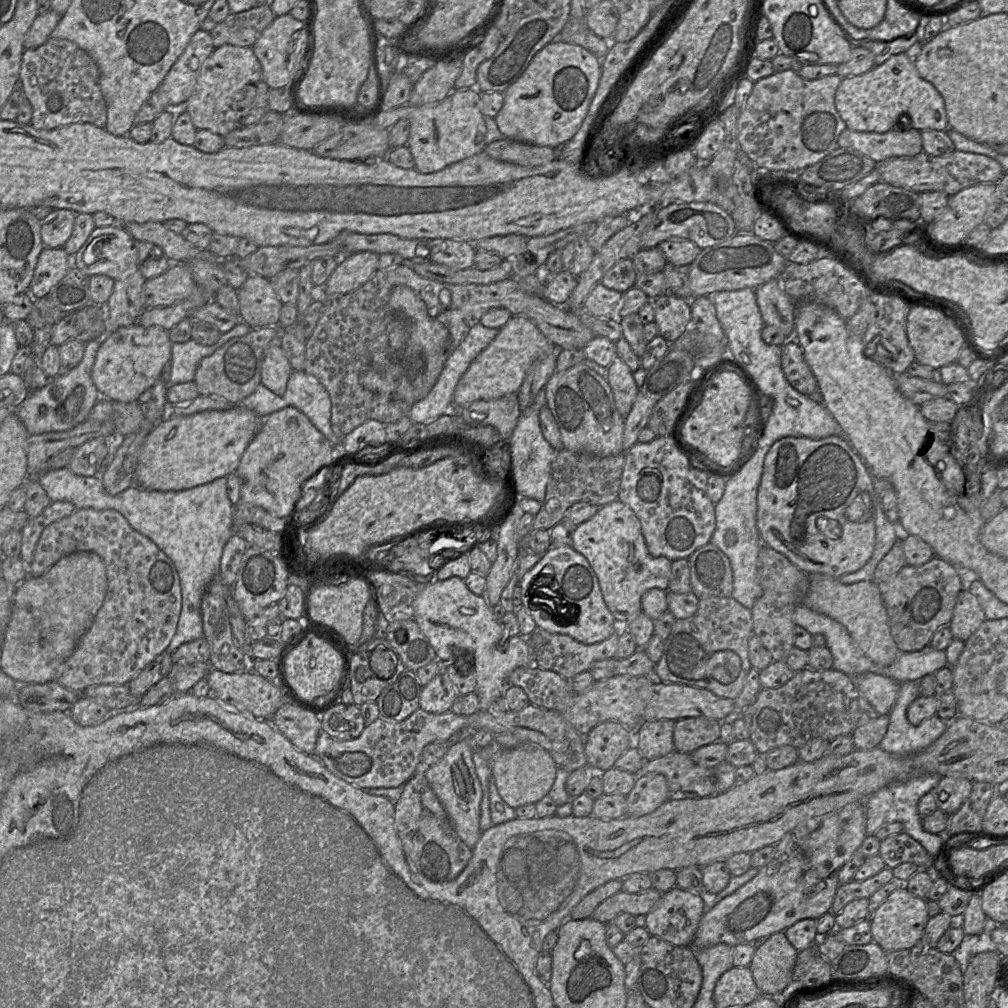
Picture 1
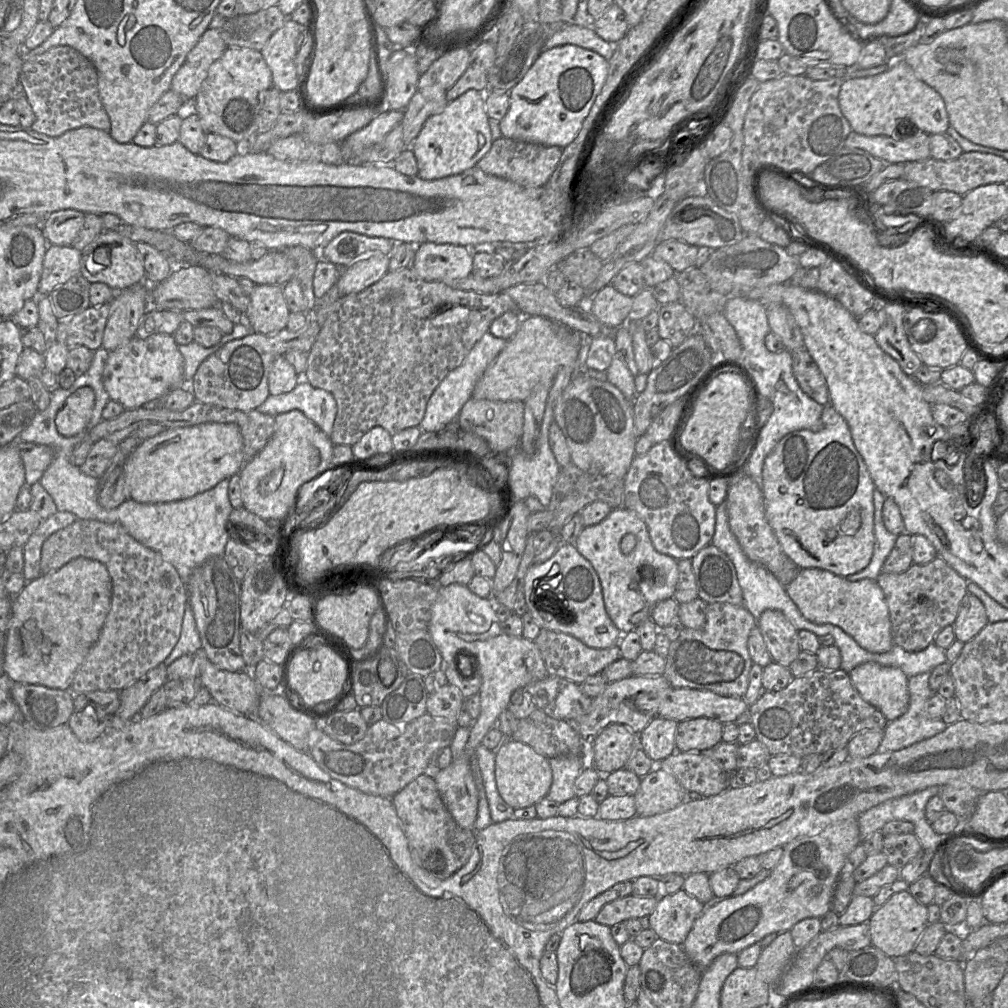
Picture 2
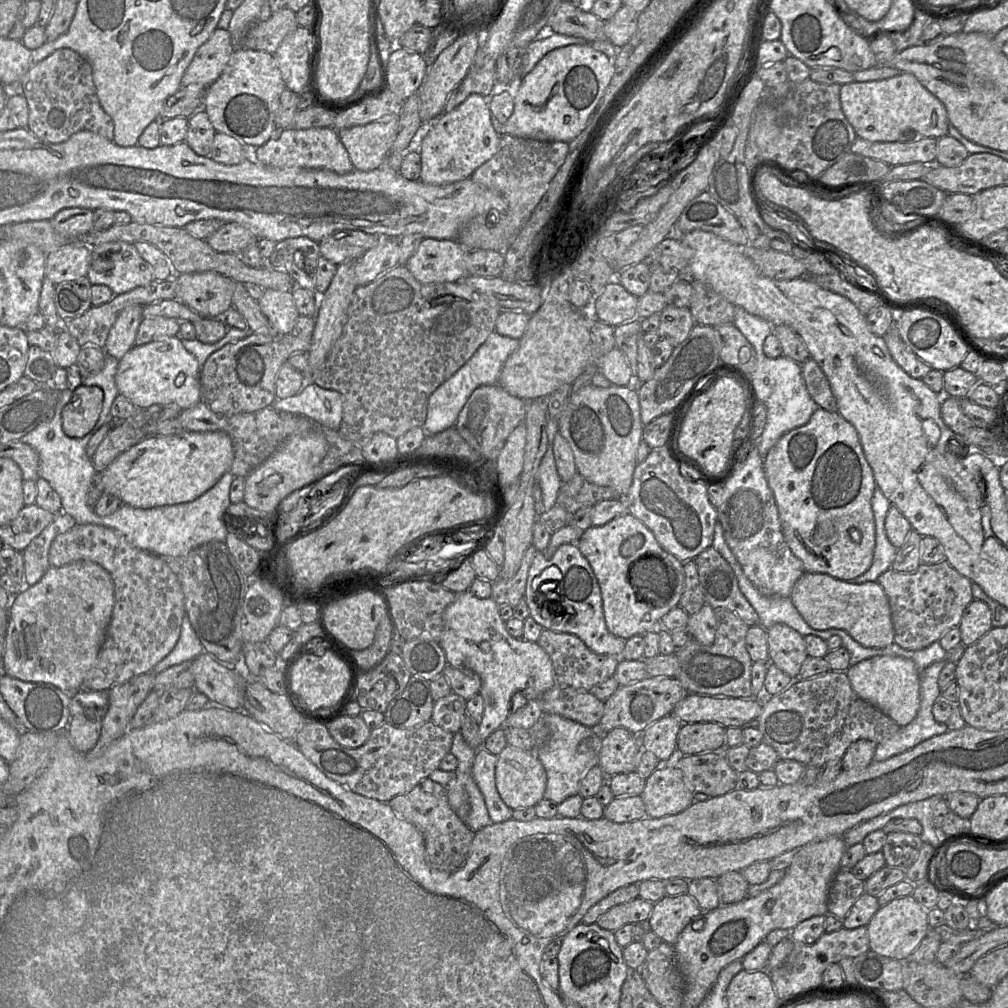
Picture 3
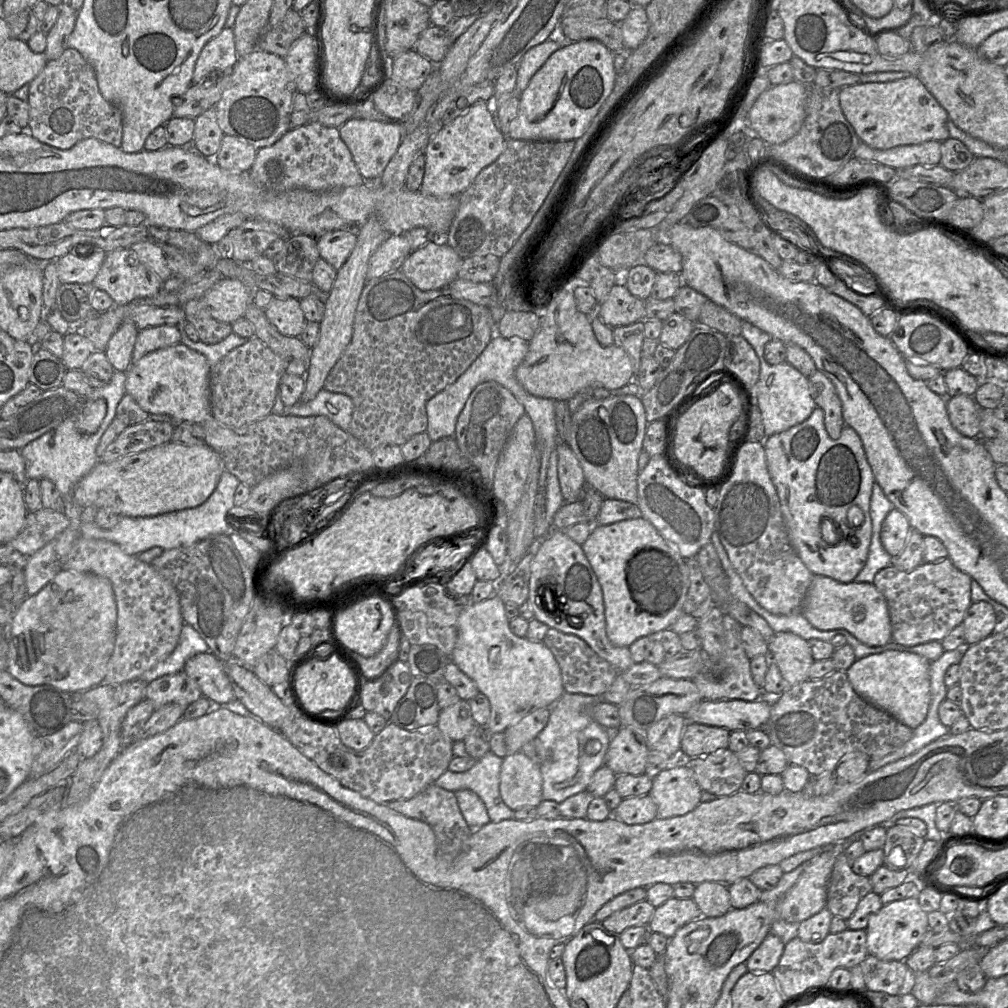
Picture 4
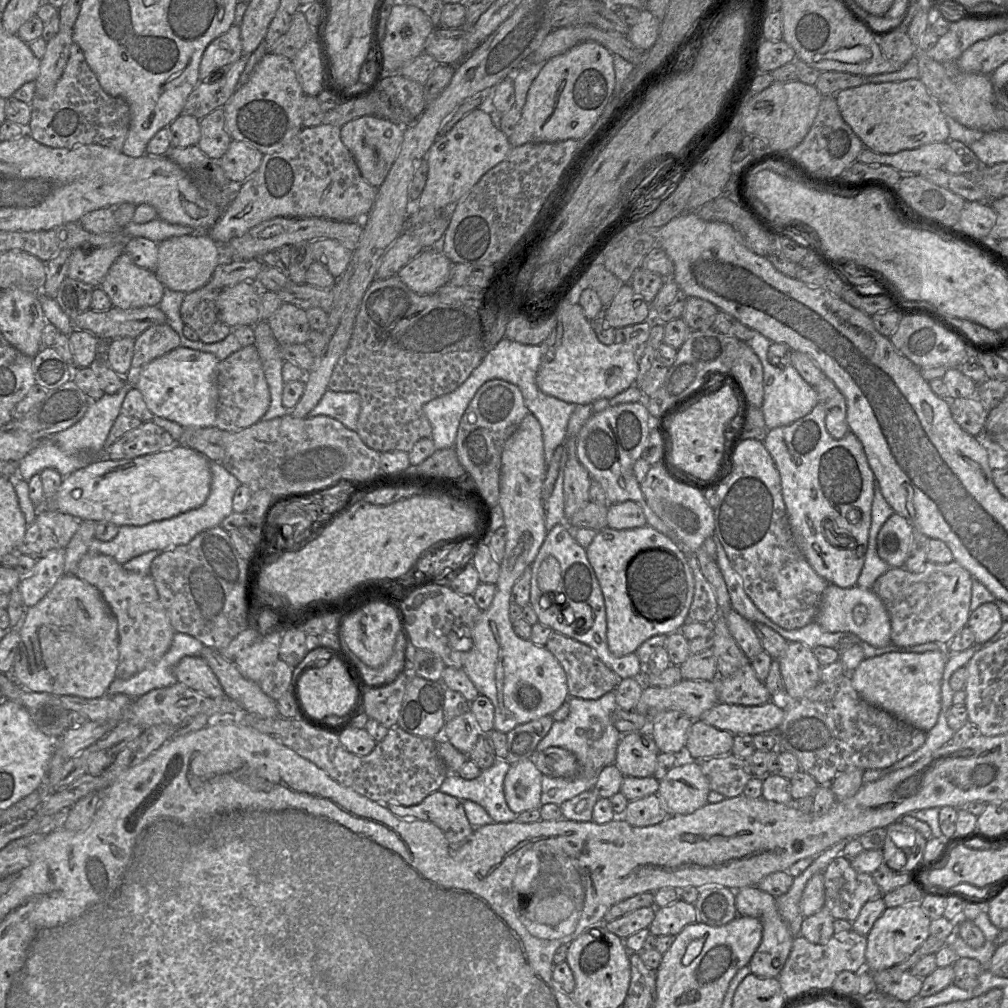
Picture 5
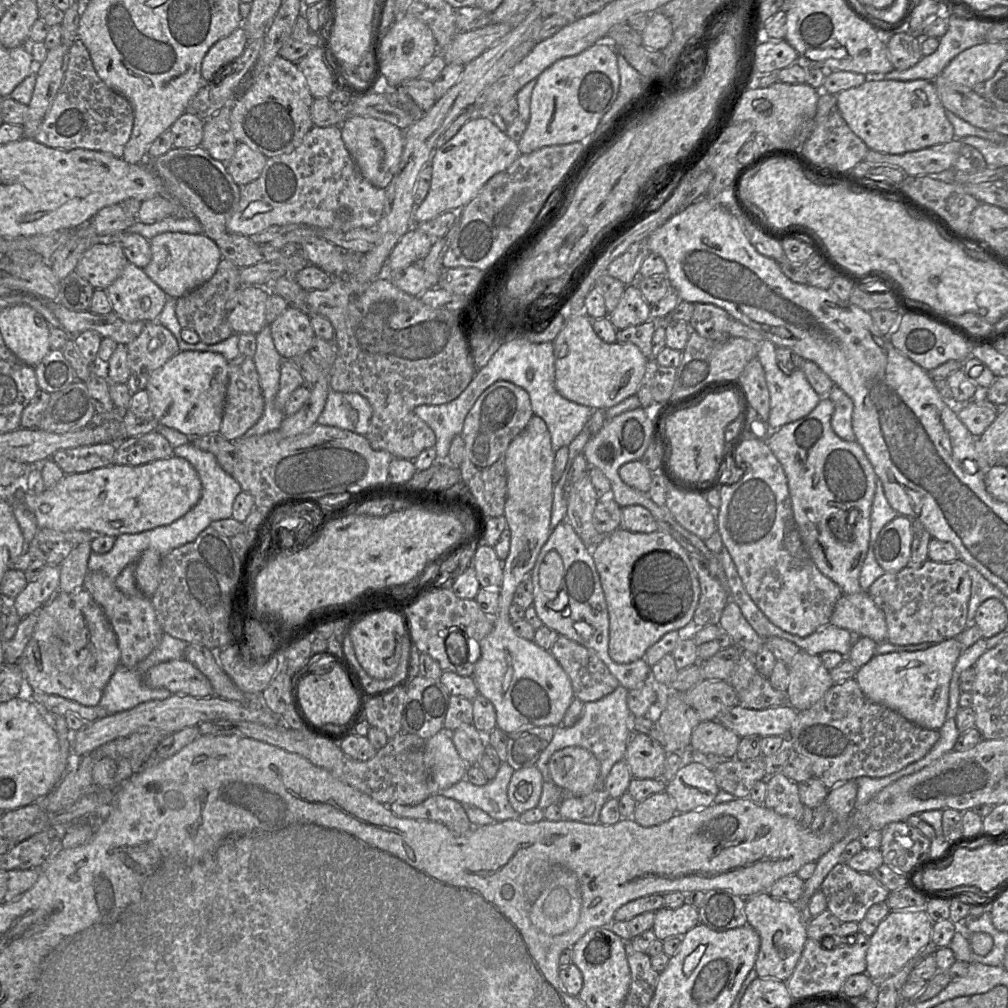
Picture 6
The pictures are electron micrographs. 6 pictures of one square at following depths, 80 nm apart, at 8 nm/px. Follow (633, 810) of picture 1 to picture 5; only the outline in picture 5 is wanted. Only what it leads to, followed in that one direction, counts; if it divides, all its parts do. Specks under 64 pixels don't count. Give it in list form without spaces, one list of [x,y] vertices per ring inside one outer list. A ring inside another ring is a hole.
[[[684,759],[661,780],[656,792],[669,815],[690,814],[708,803],[710,784],[700,762]]]

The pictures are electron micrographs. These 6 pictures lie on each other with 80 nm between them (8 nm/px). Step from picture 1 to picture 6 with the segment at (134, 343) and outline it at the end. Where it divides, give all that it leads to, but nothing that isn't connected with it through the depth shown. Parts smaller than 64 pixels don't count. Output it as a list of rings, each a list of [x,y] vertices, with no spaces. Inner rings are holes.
[[[179,351],[152,373],[145,387],[154,418],[189,437],[219,432],[229,381],[228,364],[220,353]]]

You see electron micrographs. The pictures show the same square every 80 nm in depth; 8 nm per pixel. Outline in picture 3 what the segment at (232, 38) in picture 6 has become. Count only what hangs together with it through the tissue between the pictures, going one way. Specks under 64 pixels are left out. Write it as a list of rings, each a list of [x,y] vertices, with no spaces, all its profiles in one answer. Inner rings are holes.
[[[216,28],[196,51],[181,79],[181,87],[210,86],[221,75],[235,47],[227,29]]]

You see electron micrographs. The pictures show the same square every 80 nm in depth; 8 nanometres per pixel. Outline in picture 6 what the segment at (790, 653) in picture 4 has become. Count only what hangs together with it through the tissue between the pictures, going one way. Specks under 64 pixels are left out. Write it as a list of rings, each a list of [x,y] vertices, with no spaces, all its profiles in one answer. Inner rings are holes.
[[[800,649],[788,666],[789,705],[798,712],[809,709],[834,685],[830,672],[820,656]]]

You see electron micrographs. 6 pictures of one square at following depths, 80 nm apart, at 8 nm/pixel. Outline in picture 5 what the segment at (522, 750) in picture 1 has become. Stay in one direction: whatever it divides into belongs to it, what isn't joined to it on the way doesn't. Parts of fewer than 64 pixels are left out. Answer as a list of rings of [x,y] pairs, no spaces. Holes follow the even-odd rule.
[[[530,759],[511,764],[504,780],[504,795],[513,812],[540,808],[542,776]]]

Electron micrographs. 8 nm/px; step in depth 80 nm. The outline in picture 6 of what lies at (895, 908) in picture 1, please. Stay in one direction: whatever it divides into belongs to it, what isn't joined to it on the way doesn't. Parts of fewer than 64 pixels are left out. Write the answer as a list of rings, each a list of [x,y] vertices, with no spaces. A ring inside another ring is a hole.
[[[925,910],[891,911],[869,938],[866,974],[873,981],[883,981],[898,972],[922,948],[931,942],[932,921]]]

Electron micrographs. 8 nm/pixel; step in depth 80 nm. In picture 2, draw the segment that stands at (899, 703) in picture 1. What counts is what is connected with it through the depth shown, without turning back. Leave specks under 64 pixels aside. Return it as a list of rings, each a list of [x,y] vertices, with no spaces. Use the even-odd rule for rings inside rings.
[[[925,672],[908,678],[909,708],[899,718],[888,721],[882,741],[877,749],[878,753],[906,748],[941,733],[948,726],[942,719],[933,719],[930,717],[926,711],[926,702],[934,693],[929,687],[929,676],[930,673]]]

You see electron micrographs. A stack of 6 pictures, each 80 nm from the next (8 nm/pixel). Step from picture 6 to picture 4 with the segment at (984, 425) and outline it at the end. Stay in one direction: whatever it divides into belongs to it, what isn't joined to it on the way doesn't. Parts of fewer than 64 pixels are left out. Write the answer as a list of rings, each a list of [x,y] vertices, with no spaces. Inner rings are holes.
[[[958,395],[946,399],[948,416],[953,427],[962,435],[979,438],[980,407],[972,396]]]

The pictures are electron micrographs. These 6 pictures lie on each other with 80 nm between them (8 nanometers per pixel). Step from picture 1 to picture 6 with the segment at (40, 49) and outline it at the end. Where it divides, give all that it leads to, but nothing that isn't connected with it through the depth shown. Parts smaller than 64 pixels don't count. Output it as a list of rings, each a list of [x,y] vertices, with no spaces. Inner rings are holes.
[[[76,39],[69,48],[63,83],[33,139],[63,151],[81,148],[122,158],[133,124],[134,112],[130,102],[101,80],[89,51],[81,40]]]

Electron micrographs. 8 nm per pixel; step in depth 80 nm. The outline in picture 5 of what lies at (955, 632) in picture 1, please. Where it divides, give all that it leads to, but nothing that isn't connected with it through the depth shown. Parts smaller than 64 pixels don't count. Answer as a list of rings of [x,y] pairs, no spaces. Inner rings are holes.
[[[983,603],[970,612],[967,625],[974,635],[974,645],[983,645],[1000,630],[1001,613],[994,603]]]

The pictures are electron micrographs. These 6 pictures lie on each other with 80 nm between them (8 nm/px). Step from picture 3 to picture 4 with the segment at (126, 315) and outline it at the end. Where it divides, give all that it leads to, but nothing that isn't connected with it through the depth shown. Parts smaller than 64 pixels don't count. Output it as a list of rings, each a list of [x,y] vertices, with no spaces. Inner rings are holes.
[[[125,319],[109,339],[104,352],[115,370],[127,372],[131,366],[138,332],[135,324]]]

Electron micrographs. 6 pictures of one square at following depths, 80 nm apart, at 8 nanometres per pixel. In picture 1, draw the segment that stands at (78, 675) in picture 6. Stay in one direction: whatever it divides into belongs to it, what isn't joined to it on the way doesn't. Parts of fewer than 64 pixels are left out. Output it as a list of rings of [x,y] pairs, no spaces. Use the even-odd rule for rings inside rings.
[[[79,551],[62,557],[40,576],[27,576],[14,595],[2,656],[1,670],[18,684],[56,680],[58,668],[71,656],[103,604],[108,588],[101,557]]]

